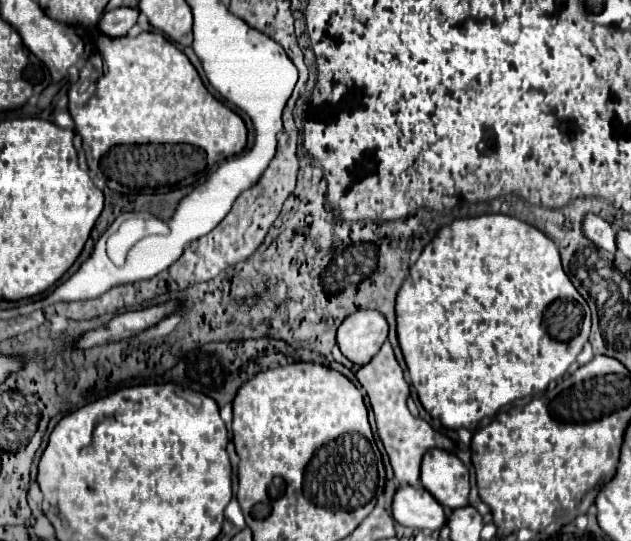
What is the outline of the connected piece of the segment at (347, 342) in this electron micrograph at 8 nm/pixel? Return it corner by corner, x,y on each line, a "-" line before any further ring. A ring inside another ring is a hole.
358,310
348,316
336,334
340,352
354,364
368,364
388,336
388,322
376,310

